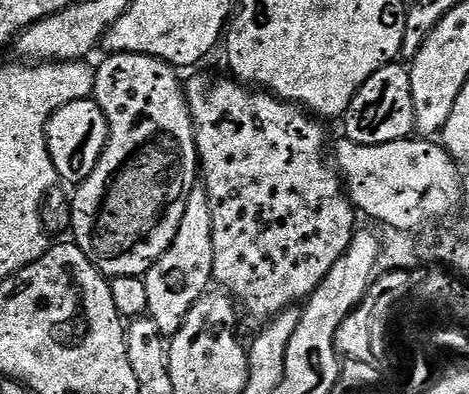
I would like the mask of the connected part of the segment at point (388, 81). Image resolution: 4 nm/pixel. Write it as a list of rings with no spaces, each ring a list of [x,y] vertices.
[[[394,61],[380,67],[355,93],[343,116],[344,138],[359,145],[383,145],[410,138],[415,131],[415,101],[411,101],[411,77],[404,62]]]

